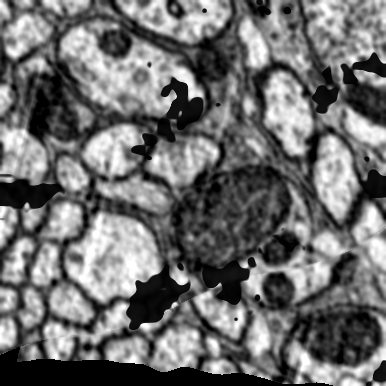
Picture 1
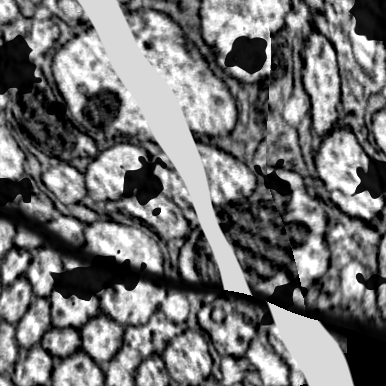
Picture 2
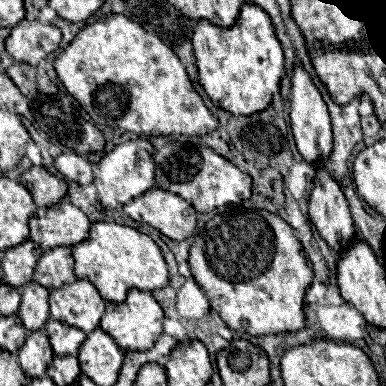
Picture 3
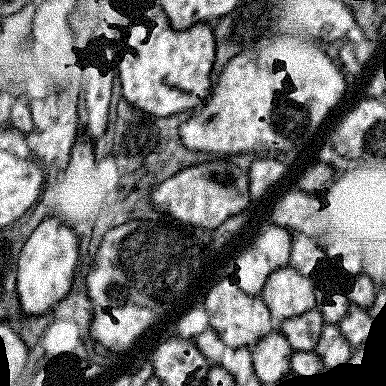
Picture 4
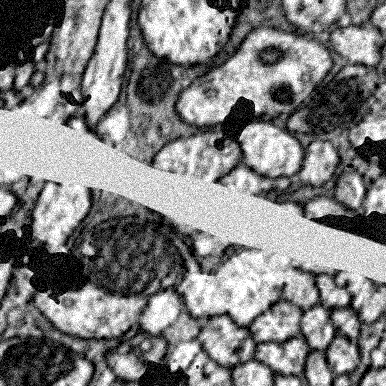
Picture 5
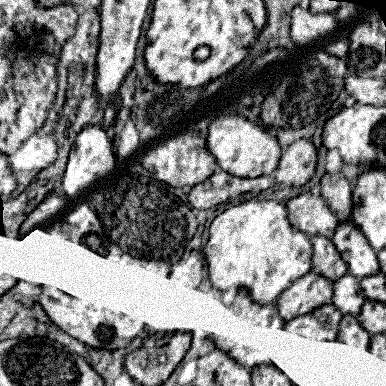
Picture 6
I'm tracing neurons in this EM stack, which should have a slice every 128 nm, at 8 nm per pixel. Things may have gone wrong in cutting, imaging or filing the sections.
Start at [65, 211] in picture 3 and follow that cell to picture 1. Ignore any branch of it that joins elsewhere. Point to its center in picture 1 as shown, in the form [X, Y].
[66, 222]

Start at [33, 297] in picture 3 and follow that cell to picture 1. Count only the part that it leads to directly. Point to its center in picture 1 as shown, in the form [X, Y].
[32, 312]

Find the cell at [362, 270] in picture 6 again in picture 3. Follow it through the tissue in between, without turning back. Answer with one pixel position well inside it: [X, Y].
[18, 263]

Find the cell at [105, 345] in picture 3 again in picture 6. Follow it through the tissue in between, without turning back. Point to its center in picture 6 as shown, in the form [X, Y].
[271, 385]

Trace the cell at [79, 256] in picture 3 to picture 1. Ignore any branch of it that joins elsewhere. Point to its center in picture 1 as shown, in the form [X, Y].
[118, 257]

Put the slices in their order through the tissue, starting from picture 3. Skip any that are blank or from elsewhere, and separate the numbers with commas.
3, 4, 2, 5, 6, 1

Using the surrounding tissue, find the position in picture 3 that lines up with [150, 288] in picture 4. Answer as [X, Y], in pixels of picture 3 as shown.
[254, 273]

